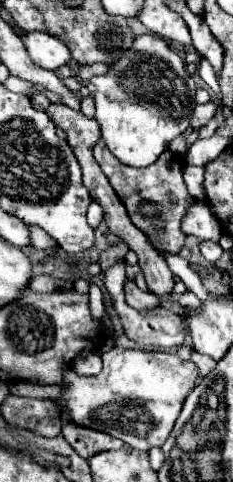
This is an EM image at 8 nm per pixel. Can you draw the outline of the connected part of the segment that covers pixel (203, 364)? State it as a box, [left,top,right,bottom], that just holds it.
[190,354,216,376]

